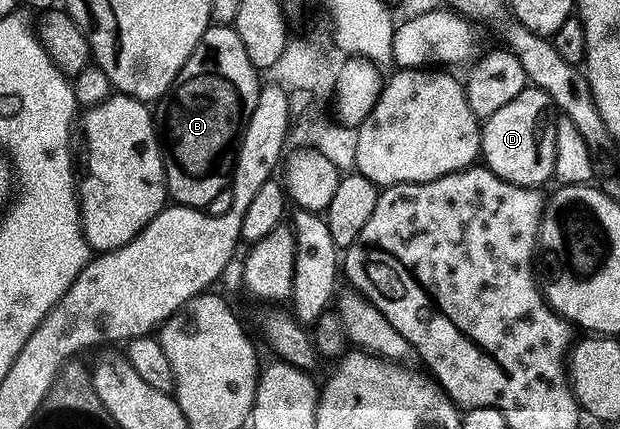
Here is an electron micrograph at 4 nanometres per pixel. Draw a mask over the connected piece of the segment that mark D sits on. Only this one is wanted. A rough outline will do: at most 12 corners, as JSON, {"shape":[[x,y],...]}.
{"shape":[[528,85],[483,120],[483,164],[516,186],[553,176],[553,98]]}

